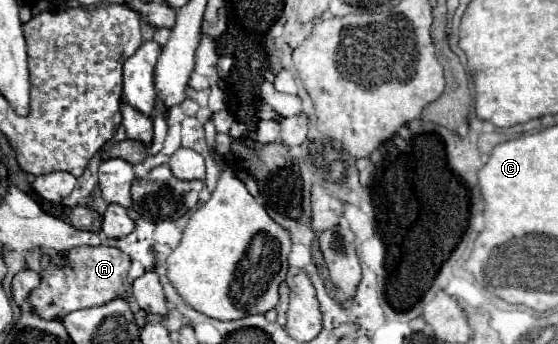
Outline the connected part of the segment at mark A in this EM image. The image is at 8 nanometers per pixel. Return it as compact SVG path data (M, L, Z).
M77 246L61 256L61 260L63 266L57 266L51 262L49 254L41 256L41 284L27 296L33 314L45 320L63 320L73 310L103 306L115 298L123 298L131 286L127 274L131 258L115 246Z

